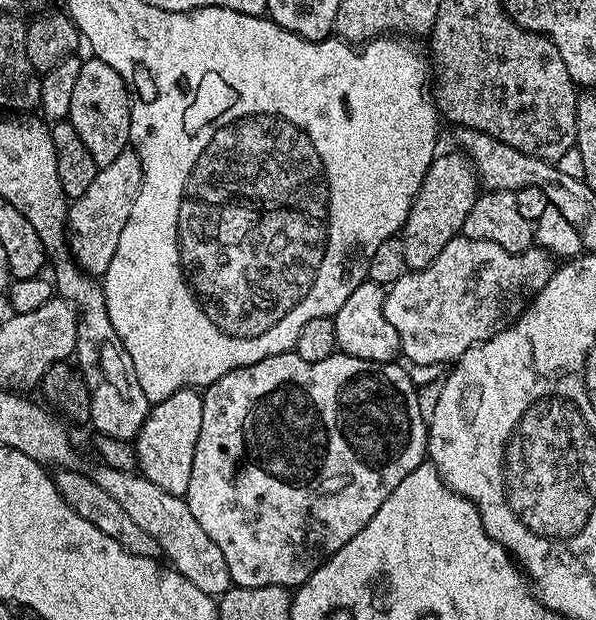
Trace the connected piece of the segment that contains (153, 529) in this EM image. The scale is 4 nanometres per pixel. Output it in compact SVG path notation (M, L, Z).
M104 464L96 472L93 471L92 477L97 486L108 492L144 532L157 540L169 565L190 580L200 592L217 598L230 589L232 580L228 564L225 563L220 548L197 523L185 498L172 496L137 471L114 469Z

